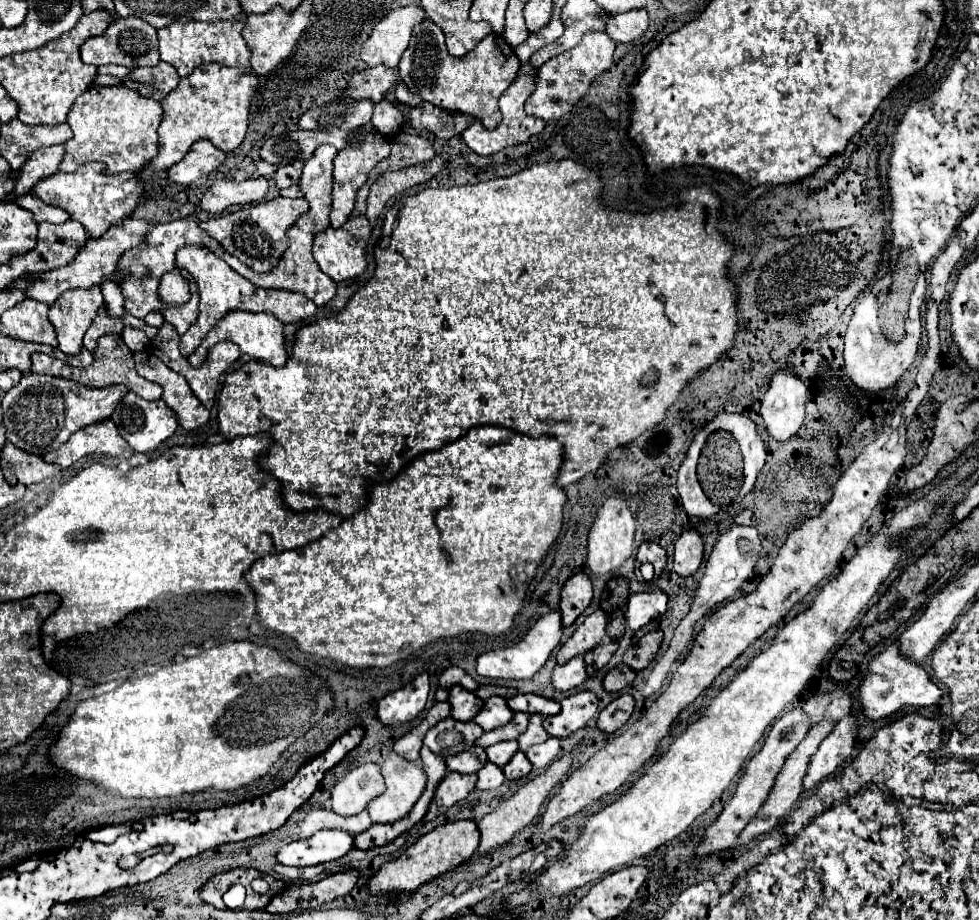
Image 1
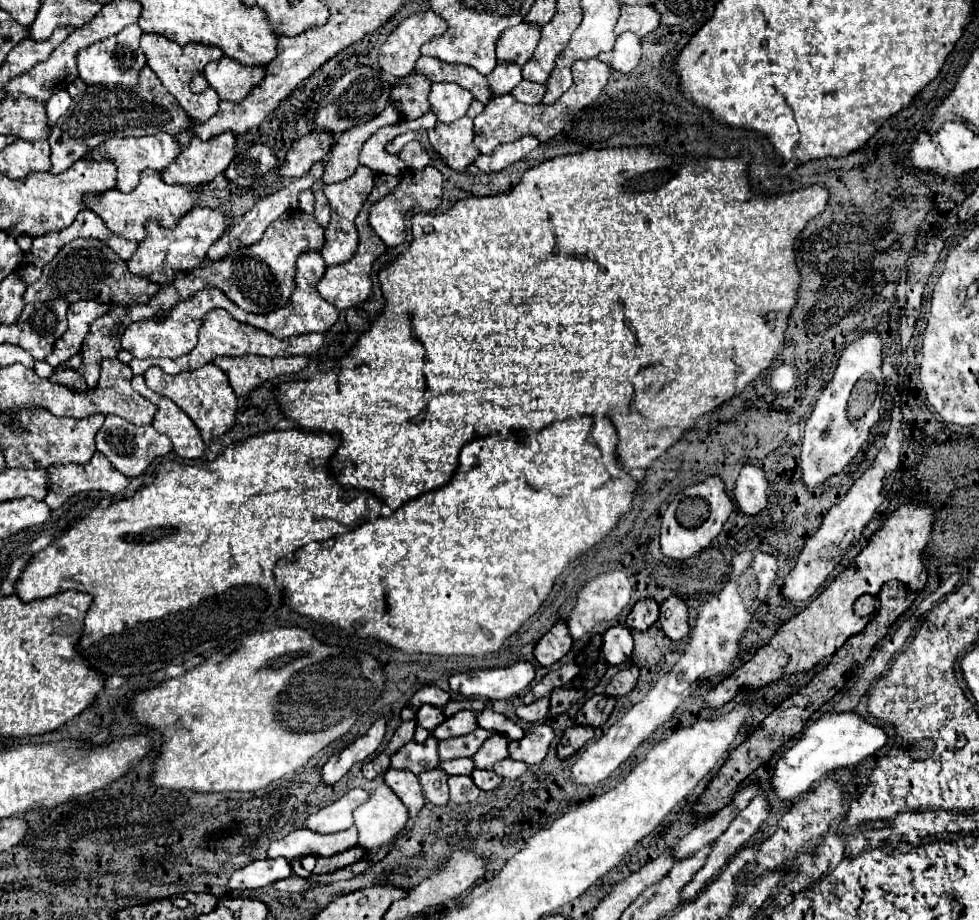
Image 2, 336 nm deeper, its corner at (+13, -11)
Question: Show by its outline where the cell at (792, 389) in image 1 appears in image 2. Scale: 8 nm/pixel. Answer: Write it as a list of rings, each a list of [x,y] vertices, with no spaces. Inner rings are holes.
[[[745,464],[735,486],[735,500],[745,514],[757,514],[767,506],[767,476],[763,468]]]

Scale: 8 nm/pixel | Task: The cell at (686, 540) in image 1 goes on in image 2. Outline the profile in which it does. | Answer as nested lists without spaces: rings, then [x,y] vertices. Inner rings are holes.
[[[679,596],[665,598],[663,604],[661,604],[659,624],[671,640],[681,640],[683,636],[687,636],[687,632],[689,632],[687,604]]]

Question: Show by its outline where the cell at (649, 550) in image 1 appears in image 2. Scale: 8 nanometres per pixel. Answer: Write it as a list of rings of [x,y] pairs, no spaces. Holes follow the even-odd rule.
[[[639,600],[629,616],[627,616],[627,626],[633,630],[647,630],[659,616],[659,604],[655,600]]]

